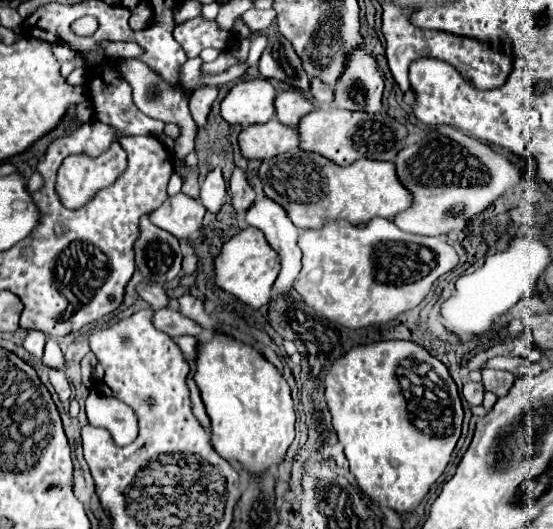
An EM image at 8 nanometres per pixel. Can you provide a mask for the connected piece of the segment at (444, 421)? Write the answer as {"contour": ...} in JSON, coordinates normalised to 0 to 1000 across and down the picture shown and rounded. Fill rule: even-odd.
{"contour":[[[680,645],[644,652],[633,667],[611,675],[586,713],[586,732],[600,807],[622,841],[622,860],[655,932],[720,970],[749,966],[781,913],[799,898],[832,830],[839,777],[810,694],[749,645]]]}

